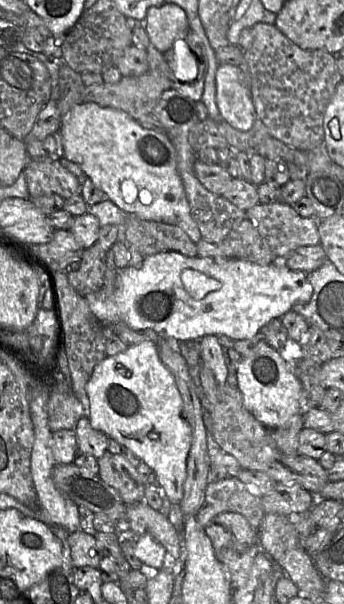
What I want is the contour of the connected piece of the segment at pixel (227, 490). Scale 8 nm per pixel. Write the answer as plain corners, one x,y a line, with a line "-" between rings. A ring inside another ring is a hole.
226,476
207,484
196,518
205,528
219,513
237,512
259,529
265,515
261,498
246,489
236,477

